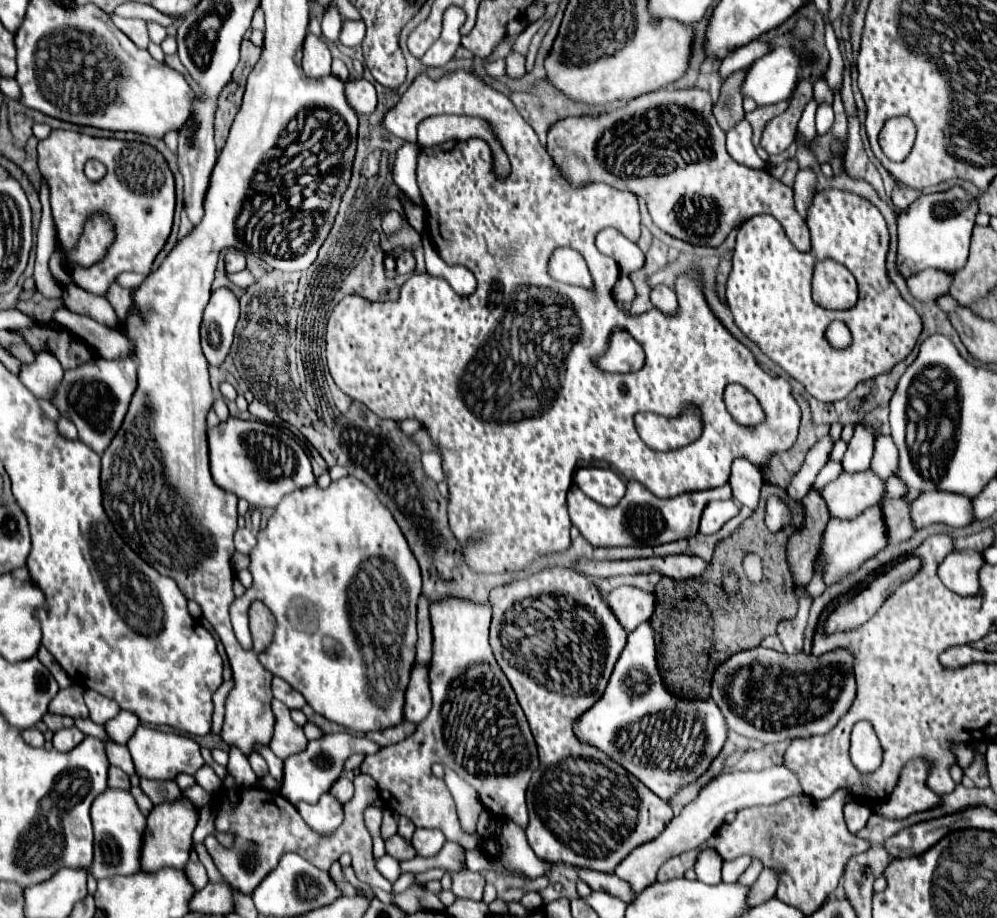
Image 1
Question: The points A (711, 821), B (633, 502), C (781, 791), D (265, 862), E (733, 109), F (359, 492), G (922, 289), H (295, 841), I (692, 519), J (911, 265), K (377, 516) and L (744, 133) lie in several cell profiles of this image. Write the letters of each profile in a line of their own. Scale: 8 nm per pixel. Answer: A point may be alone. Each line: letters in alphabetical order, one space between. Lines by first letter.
A C
B I
D H
E
F K
G
J
L

